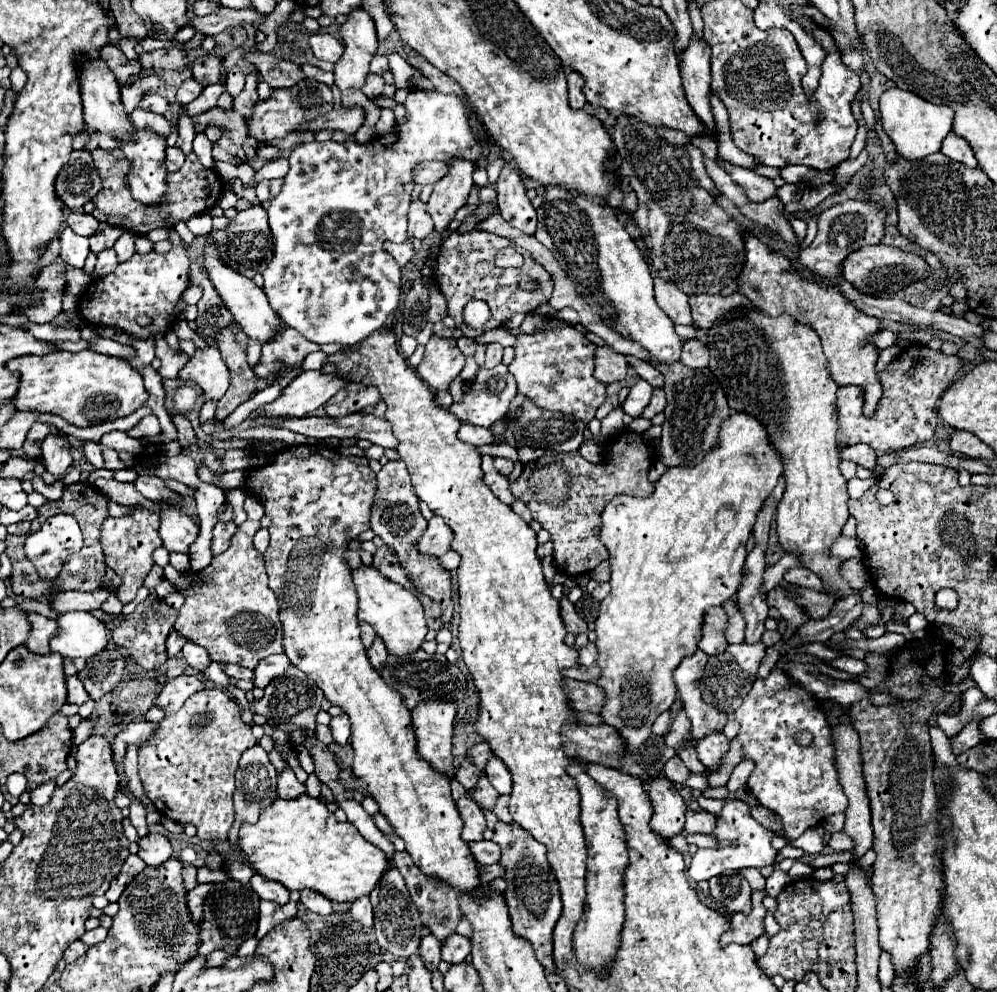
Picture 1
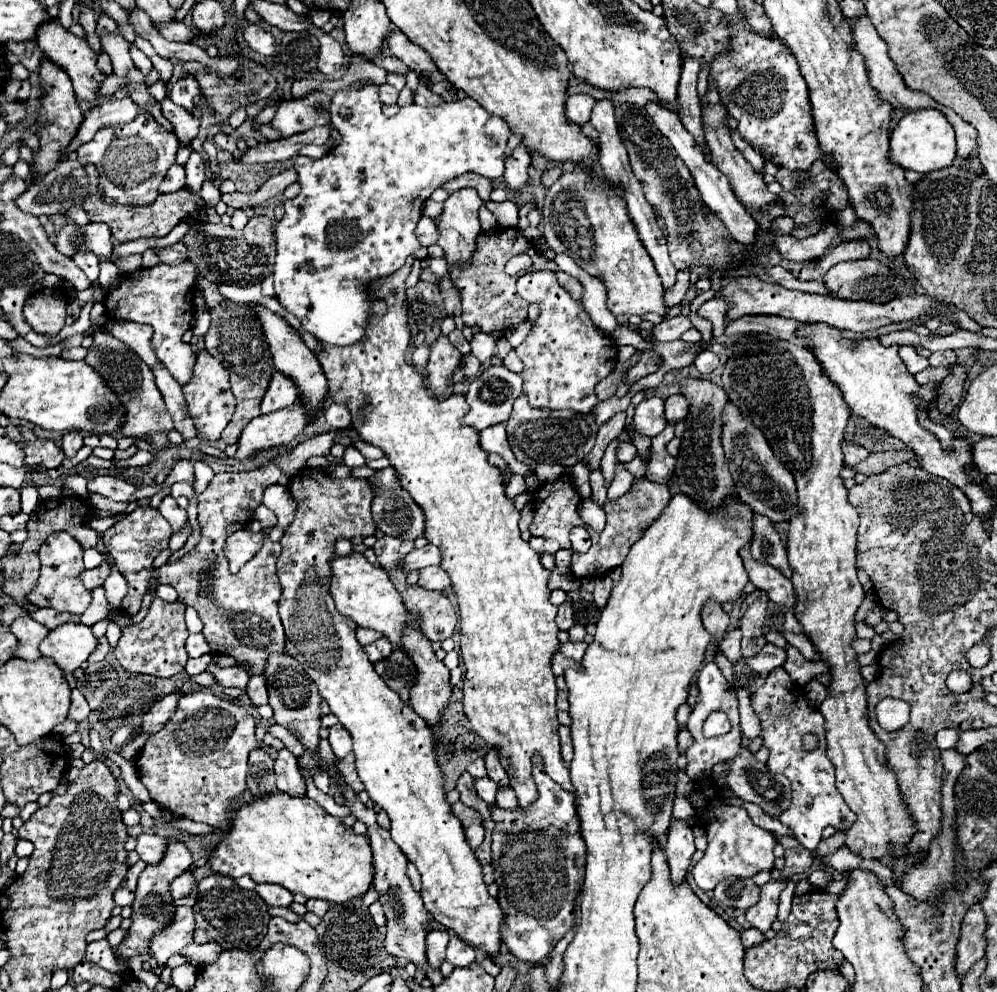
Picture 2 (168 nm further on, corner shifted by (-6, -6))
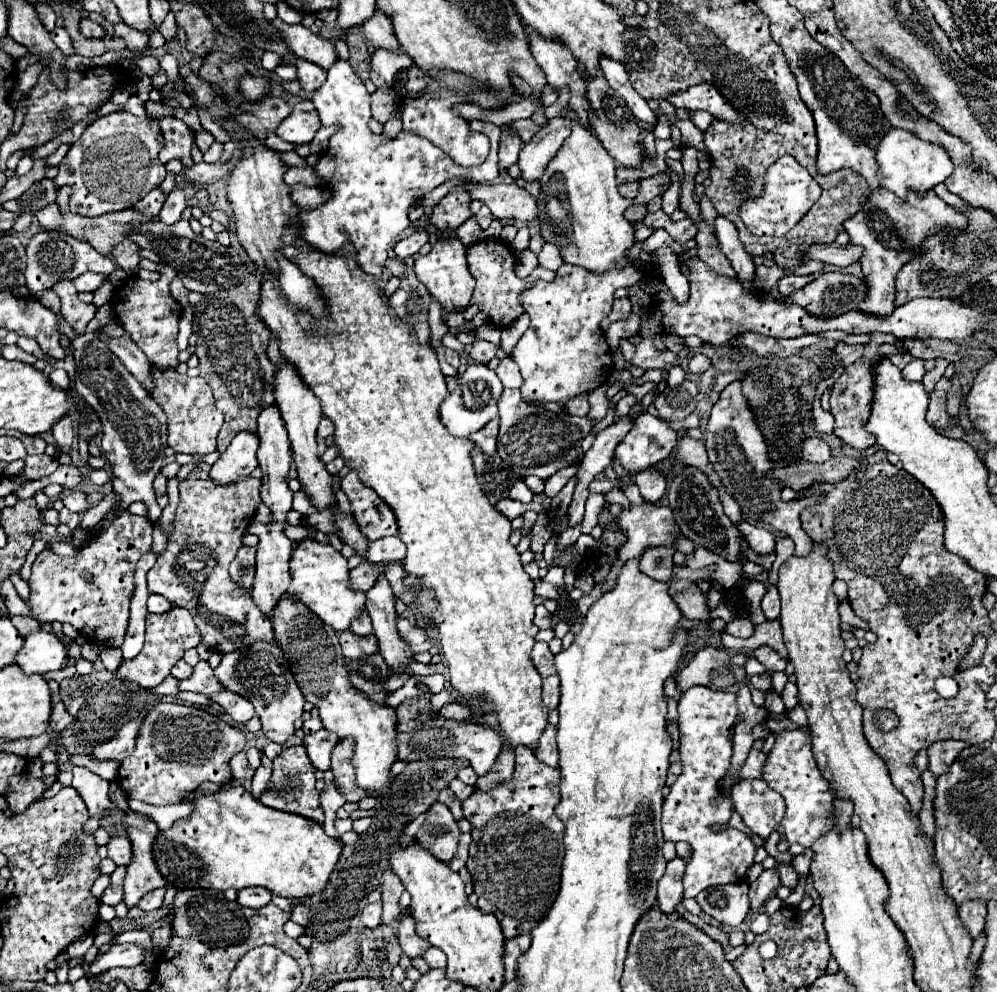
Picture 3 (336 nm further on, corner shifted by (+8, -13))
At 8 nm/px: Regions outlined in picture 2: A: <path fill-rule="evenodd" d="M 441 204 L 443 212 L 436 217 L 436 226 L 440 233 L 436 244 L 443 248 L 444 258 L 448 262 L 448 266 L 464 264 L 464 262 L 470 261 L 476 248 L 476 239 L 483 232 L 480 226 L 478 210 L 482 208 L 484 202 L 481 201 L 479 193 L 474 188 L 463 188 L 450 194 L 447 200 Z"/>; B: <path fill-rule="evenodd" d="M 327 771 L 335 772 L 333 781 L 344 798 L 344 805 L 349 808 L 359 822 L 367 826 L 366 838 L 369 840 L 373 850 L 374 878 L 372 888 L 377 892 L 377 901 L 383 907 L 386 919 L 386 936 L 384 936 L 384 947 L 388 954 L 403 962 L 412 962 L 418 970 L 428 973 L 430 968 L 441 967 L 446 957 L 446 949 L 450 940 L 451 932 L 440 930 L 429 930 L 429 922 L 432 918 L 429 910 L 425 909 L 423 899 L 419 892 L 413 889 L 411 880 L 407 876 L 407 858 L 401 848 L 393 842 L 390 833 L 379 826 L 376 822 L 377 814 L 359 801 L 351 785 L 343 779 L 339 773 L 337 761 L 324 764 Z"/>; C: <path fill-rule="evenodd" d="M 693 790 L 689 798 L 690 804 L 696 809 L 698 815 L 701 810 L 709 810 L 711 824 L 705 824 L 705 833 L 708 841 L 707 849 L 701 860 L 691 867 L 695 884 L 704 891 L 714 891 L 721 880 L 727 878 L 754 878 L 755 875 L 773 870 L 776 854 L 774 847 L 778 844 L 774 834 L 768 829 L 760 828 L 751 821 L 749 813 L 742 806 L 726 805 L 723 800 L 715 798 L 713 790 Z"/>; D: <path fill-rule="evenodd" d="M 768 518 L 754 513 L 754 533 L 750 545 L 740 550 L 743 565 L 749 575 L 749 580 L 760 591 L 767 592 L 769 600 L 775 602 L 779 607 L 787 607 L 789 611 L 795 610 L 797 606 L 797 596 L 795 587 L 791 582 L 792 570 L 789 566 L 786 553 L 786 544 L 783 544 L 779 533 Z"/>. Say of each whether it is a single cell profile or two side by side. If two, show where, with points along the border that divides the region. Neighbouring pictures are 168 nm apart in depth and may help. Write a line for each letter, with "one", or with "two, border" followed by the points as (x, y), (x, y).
A: one
B: two, border (430, 930), (425, 938), (426, 960), (430, 967)
C: one
D: two, border (750, 545), (749, 553), (754, 560), (764, 562), (776, 568), (789, 579)

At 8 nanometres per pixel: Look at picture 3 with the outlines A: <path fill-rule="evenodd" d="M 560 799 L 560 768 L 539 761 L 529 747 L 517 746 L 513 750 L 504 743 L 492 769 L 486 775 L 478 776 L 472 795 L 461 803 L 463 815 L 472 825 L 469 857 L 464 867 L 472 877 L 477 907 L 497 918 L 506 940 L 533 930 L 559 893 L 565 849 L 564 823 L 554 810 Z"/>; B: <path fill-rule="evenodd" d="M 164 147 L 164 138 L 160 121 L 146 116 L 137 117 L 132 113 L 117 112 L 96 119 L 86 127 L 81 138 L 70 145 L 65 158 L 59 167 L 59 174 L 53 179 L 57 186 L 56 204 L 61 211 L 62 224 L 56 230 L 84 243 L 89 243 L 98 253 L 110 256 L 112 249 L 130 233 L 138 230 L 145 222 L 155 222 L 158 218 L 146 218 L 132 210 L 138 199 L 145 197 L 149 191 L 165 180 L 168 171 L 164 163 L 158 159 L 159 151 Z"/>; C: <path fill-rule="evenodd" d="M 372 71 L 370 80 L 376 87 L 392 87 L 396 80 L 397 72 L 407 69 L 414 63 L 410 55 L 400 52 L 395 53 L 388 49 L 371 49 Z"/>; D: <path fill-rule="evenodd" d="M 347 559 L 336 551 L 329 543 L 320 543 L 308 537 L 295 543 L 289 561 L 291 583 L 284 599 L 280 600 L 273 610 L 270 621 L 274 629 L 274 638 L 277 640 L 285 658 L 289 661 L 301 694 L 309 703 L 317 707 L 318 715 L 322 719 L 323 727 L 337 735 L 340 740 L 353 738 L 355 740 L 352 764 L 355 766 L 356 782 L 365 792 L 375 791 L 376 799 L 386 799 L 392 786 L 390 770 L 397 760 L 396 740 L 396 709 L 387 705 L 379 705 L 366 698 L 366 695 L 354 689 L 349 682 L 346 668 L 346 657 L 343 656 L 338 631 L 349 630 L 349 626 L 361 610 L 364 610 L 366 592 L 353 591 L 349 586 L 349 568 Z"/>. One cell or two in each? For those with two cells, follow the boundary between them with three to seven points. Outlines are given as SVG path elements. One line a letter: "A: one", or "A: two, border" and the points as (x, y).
A: two, border (514, 750), (514, 768), (508, 777), (492, 788), (475, 788)
B: two, border (58, 189), (64, 185), (69, 188), (68, 207), (82, 216), (131, 209)
C: one
D: two, border (286, 596), (293, 601), (302, 602), (322, 622), (328, 624), (336, 632)

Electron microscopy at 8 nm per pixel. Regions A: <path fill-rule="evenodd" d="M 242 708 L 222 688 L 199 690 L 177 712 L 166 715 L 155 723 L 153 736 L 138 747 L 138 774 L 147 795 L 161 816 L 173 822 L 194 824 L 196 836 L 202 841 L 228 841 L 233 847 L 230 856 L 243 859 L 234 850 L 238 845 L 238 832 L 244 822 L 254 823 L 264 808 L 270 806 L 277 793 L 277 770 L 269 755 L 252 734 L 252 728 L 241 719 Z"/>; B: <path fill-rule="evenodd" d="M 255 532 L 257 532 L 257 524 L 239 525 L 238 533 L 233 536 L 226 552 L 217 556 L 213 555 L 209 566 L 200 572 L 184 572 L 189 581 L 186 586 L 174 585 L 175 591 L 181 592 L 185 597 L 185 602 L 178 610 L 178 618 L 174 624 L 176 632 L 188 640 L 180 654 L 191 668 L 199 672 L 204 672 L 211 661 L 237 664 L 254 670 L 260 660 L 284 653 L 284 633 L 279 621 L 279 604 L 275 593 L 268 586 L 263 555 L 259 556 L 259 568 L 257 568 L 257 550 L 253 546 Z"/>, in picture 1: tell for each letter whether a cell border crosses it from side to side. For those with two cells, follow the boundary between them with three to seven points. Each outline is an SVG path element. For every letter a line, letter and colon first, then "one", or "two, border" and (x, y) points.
A: two, border (256, 744), (247, 747), (237, 762), (233, 792), (234, 820), (227, 833), (228, 840)
B: two, border (188, 641), (201, 646), (211, 660)

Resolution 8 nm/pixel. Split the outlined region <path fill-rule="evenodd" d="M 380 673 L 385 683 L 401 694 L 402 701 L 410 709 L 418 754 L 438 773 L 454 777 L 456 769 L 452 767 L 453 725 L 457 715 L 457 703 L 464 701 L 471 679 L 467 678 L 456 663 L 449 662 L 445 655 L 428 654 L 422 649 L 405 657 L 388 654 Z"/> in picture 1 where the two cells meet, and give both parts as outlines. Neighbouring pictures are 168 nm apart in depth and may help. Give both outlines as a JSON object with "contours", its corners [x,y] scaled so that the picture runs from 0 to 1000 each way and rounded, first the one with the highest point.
{"contours":[[[[423,654],[416,655],[406,662],[389,659],[381,678],[386,689],[402,700],[403,707],[410,715],[431,706],[461,709],[465,707],[466,700],[469,699],[469,691],[472,690],[472,684],[468,683],[464,675],[457,668],[450,667],[446,660],[429,659]]],[[[424,707],[411,715],[418,756],[431,773],[447,783],[455,783],[453,773],[454,731],[458,721],[458,709],[447,707]]]]}

